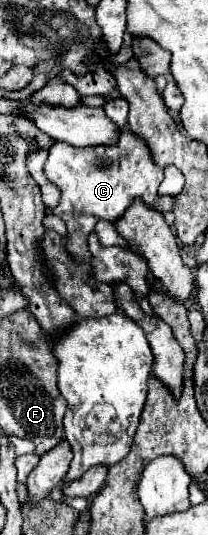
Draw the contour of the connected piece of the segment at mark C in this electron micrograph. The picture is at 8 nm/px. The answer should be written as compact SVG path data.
M131 132L121 134L121 144L117 146L89 146L75 148L71 144L55 142L49 148L49 158L43 166L49 182L61 190L61 200L55 206L55 216L67 224L65 248L73 262L91 262L87 248L87 238L93 232L97 220L117 222L135 198L141 198L149 208L165 214L175 206L175 196L161 196L159 184L163 180L163 170L149 160L149 148L137 140Z

